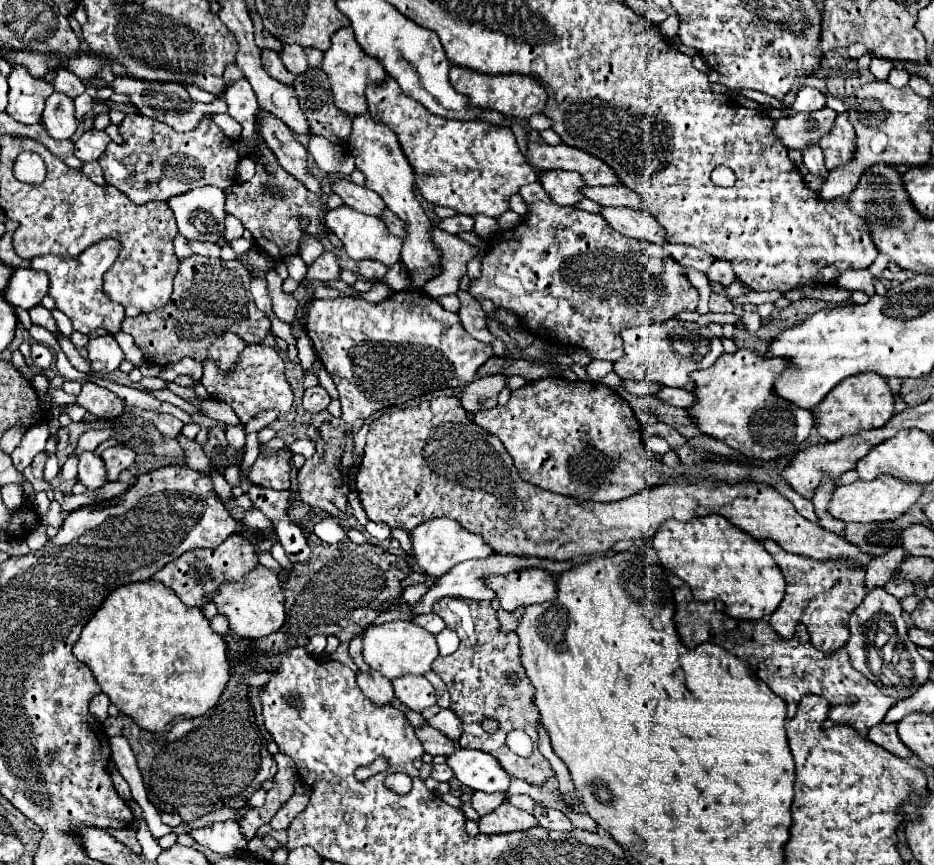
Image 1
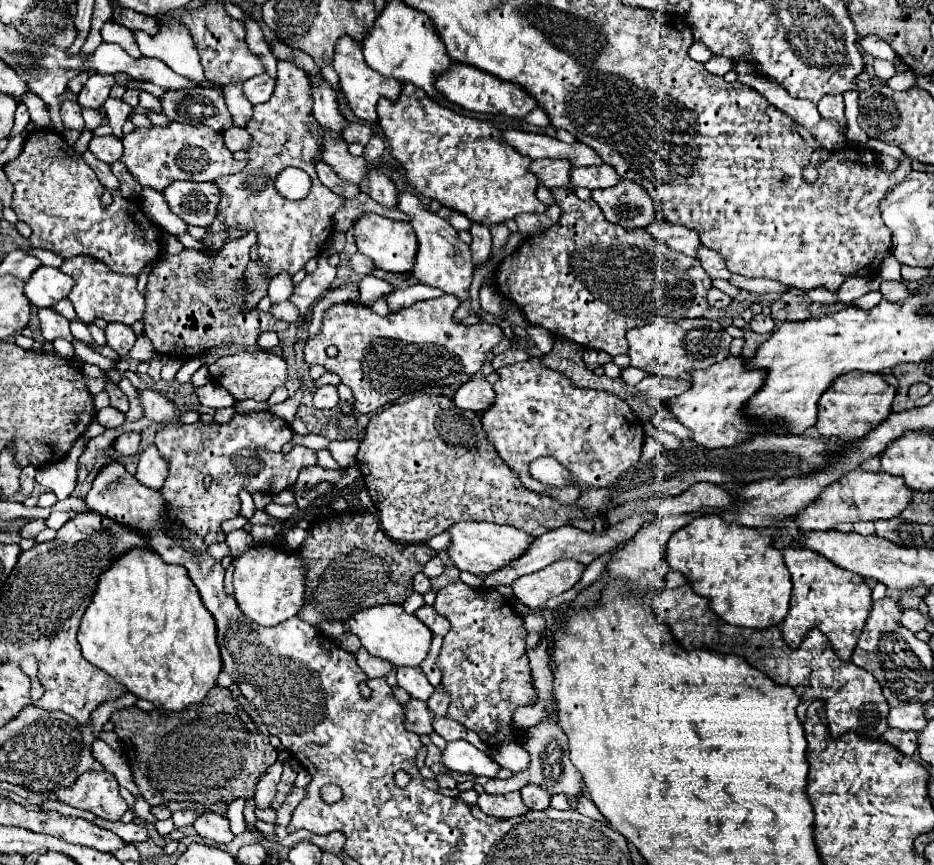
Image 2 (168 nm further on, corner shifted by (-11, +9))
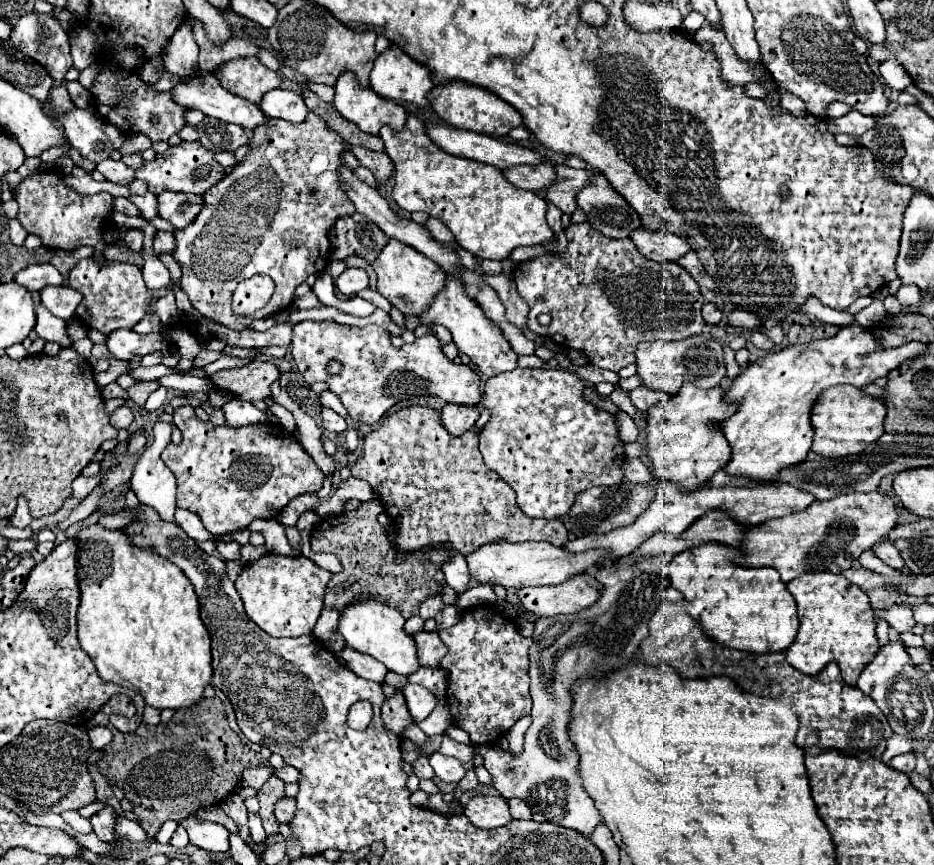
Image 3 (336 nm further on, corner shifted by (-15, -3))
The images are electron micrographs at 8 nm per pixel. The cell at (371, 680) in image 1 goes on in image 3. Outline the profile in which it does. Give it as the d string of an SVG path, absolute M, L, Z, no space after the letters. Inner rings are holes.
M344 646L342 652L340 652L340 658L344 660L344 664L354 672L358 674L360 678L364 680L372 680L372 682L382 682L384 676L386 676L386 668L384 664L380 664L378 660L374 660L372 656L366 656L366 654L360 654L356 650L352 650L350 646Z

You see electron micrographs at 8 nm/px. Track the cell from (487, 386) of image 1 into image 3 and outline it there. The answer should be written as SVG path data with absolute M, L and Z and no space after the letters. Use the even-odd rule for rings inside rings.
M446 404L440 412L440 422L450 436L460 436L474 428L478 416L478 408L460 408L458 404Z

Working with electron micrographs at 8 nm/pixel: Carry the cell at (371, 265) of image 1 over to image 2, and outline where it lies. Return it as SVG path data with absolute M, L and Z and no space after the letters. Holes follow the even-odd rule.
M356 252L356 254L350 258L350 264L352 264L352 268L354 268L358 274L370 274L370 272L374 272L374 268L376 268L376 264L374 264L370 258L366 258L364 254L360 254L360 252Z

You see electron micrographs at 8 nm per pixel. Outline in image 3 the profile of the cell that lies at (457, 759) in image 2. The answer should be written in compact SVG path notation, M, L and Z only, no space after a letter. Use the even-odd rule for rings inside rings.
M440 752L430 756L430 766L434 768L436 776L446 780L446 782L460 782L464 778L464 774L466 774L466 770L462 768L462 764L456 758L444 756Z

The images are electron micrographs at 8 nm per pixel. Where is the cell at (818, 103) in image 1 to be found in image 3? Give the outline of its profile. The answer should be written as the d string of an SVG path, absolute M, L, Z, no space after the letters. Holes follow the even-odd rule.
M856 110L848 112L846 116L842 118L834 118L834 120L828 120L828 130L832 134L856 134L856 136L862 136L864 132L876 128L876 118L870 118L870 116L864 116Z

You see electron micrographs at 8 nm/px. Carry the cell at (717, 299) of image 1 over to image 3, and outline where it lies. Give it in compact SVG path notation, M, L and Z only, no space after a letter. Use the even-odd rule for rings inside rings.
M704 304L702 316L704 316L704 322L706 324L720 324L722 318L724 318L724 314L714 304Z

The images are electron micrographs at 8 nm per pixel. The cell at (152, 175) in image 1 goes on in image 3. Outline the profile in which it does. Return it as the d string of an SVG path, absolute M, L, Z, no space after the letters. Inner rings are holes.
M182 142L180 146L170 146L164 154L158 154L154 162L146 162L144 168L136 170L136 176L144 180L148 190L156 196L164 190L204 194L208 188L222 180L224 168L214 160L214 152L204 148L200 142Z

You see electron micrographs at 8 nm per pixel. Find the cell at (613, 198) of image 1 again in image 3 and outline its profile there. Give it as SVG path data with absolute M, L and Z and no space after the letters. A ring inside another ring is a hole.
M556 164L556 184L546 190L546 200L558 206L564 214L572 214L576 210L576 192L590 180L588 170L574 170L570 166Z

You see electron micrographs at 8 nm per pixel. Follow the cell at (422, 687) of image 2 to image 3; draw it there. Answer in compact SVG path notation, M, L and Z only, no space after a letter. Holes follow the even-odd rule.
M406 684L402 692L406 696L408 712L414 718L414 722L422 722L434 710L434 706L438 702L436 696L420 684Z

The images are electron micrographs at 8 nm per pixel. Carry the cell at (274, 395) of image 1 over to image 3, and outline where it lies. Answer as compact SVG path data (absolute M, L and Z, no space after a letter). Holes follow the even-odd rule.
M254 360L244 368L220 370L210 376L210 382L216 388L224 388L232 392L236 398L254 402L264 400L270 394L270 384L280 376L280 370L272 362Z

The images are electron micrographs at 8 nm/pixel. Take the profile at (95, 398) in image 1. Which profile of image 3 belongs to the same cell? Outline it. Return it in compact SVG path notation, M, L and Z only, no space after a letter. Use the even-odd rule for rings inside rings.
M122 406L122 408L118 408L116 412L112 412L110 414L110 424L114 426L114 428L130 428L130 424L132 424L132 410L128 408L128 406Z

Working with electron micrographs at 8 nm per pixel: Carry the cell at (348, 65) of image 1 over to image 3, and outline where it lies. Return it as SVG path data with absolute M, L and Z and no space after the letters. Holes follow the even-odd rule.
M344 74L336 82L334 108L342 118L354 122L362 132L376 136L382 126L402 130L406 124L406 112L402 106L376 96L370 88L360 88L352 76Z

